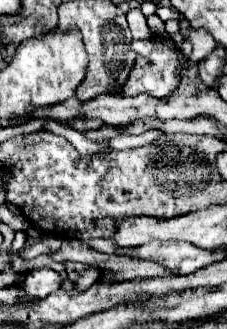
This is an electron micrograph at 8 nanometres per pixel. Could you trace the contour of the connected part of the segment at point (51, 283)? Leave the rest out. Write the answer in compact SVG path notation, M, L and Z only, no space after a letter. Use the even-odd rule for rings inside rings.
M36 268L32 270L26 280L22 282L22 288L28 296L44 298L50 292L56 292L62 288L62 276L52 268Z

